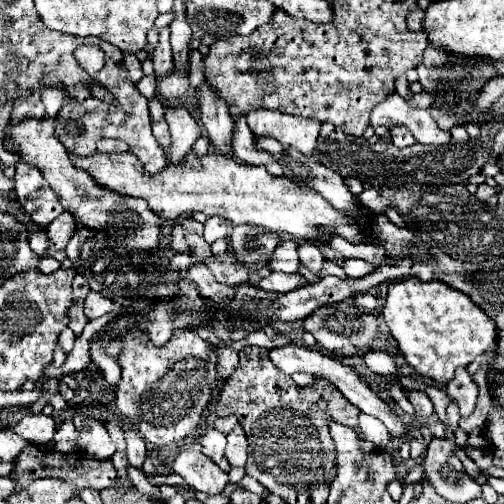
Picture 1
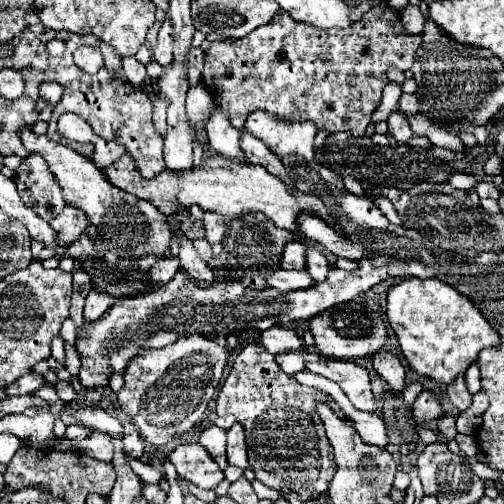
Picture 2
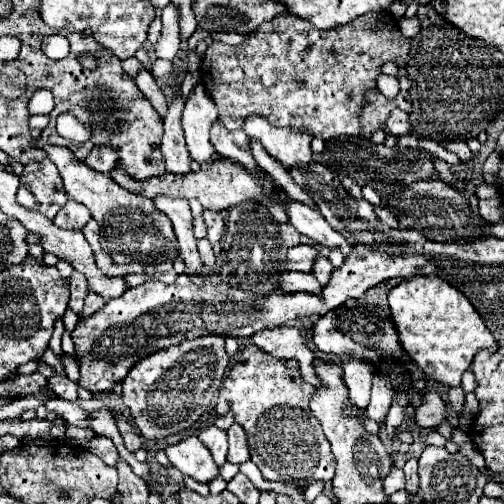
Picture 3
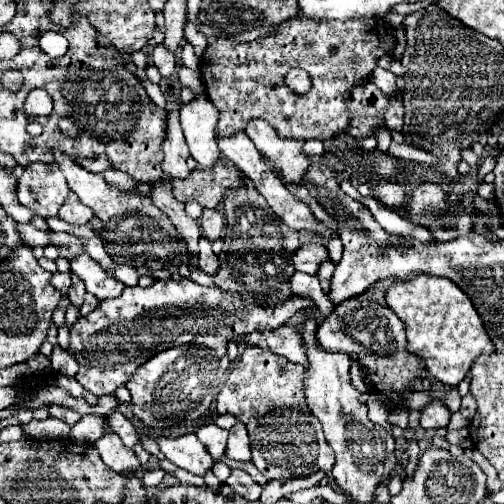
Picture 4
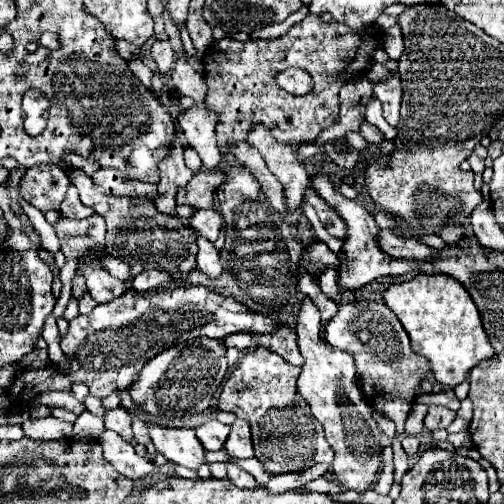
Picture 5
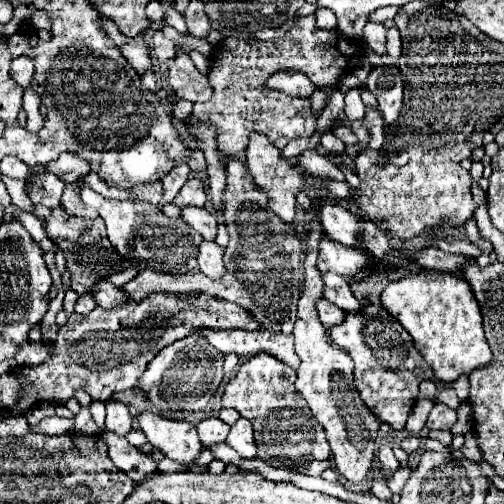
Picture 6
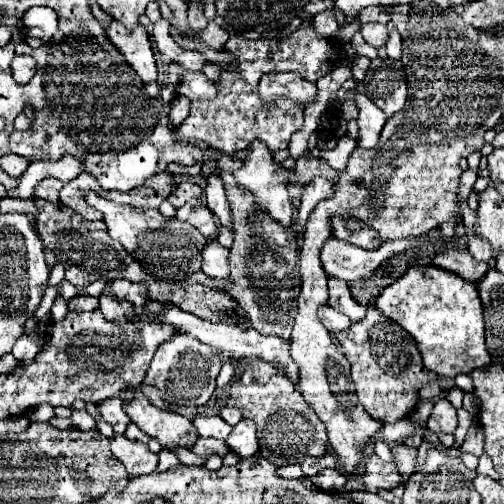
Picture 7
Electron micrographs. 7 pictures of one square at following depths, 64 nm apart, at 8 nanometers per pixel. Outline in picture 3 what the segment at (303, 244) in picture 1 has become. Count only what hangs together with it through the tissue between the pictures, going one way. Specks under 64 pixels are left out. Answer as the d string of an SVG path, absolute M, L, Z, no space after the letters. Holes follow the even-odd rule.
M316 256L316 264L312 266L312 274L316 276L316 280L322 284L322 286L326 286L328 284L328 280L330 280L330 274L332 274L332 264L330 264L330 260L326 258L326 256Z

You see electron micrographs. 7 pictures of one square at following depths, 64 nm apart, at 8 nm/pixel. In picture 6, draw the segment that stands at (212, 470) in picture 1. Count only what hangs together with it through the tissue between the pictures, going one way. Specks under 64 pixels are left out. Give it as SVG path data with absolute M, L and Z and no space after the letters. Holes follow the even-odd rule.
M142 412L140 414L140 426L146 434L148 442L158 448L166 458L180 462L188 468L194 466L202 444L196 436L196 428L190 422L178 422L178 420L166 420L156 414Z

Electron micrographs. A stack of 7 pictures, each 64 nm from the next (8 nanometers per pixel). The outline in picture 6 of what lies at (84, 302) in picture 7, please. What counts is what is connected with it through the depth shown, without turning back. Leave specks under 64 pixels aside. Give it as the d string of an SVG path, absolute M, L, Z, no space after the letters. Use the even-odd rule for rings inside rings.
M86 292L84 296L80 296L78 302L76 302L76 306L74 306L74 310L80 312L80 314L88 314L88 312L92 312L94 308L96 308L96 302L94 302L94 298L92 298L90 292Z

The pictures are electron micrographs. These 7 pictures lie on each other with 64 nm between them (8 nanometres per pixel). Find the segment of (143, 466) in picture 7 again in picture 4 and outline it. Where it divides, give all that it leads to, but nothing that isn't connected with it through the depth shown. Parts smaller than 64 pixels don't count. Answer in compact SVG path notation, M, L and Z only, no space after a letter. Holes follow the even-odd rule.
M106 434L100 440L92 444L96 450L100 450L100 458L104 464L108 464L112 470L122 472L122 470L140 470L140 462L132 450L128 450L118 434Z

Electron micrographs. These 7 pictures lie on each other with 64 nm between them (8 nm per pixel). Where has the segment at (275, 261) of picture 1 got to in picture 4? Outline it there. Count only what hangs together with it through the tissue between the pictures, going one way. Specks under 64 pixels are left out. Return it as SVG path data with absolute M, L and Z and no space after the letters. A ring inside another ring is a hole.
M302 244L300 248L296 248L296 252L292 254L292 264L298 272L306 272L306 274L316 274L320 262L328 260L328 252L324 246L320 244Z

